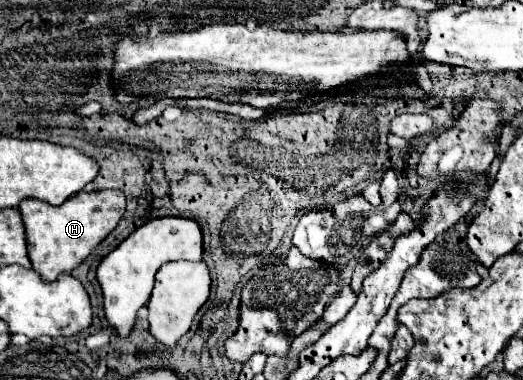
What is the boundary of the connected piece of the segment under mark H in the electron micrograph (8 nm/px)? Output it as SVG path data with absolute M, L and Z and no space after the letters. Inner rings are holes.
M120 189L78 191L60 207L54 207L40 199L22 199L18 211L26 229L28 259L32 263L32 269L42 277L42 281L54 281L60 273L70 273L118 225L124 209L126 201Z

